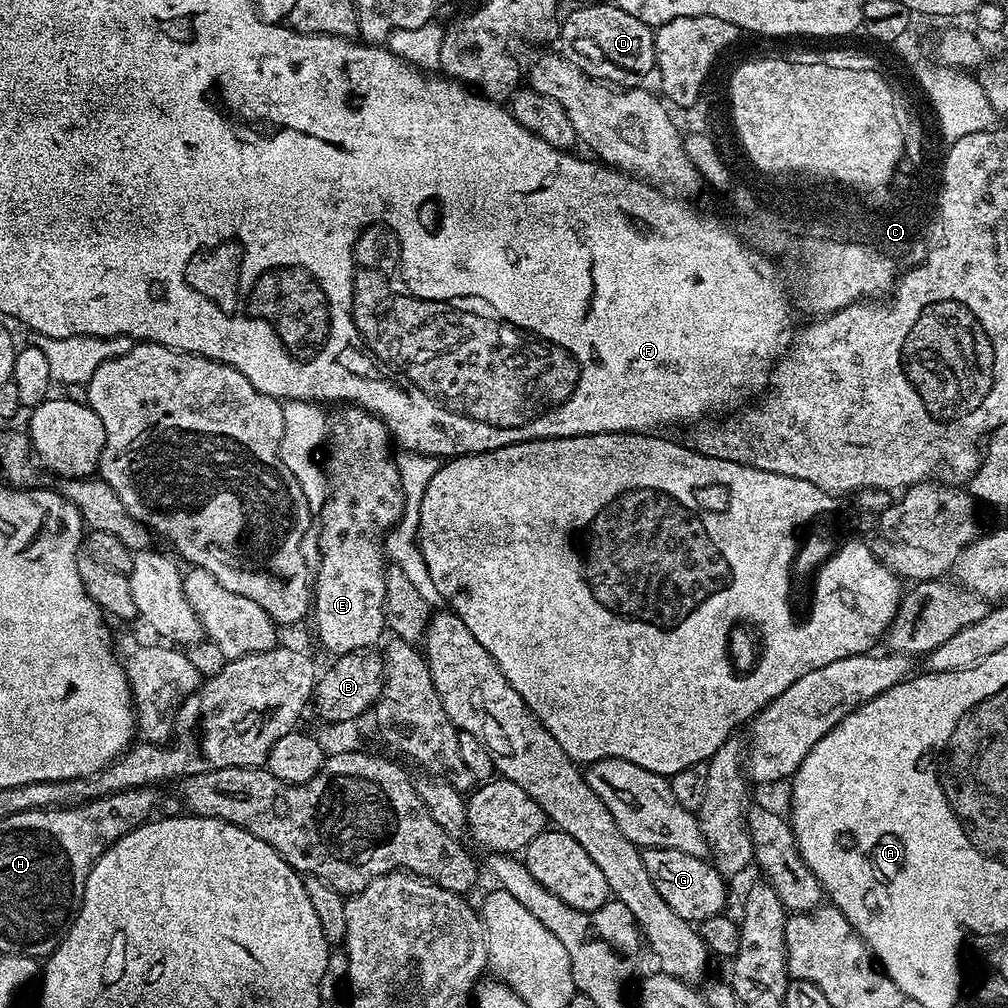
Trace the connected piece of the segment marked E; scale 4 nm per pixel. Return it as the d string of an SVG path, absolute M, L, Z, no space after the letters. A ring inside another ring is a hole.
M340 406L336 413L329 415L328 433L326 435L326 449L328 448L328 464L326 460L326 472L328 475L330 491L327 495L327 500L324 503L324 509L318 514L320 519L320 540L318 539L318 547L320 554L320 565L314 571L314 599L310 609L311 615L316 615L316 634L320 638L321 644L325 650L332 652L333 657L350 656L353 654L363 653L365 650L372 650L381 643L380 635L385 635L386 629L384 626L384 599L386 598L386 553L384 551L384 538L401 523L404 516L404 487L400 481L402 471L401 465L396 464L396 456L392 453L394 449L394 440L390 435L383 419L375 416L372 412L367 412L366 409L359 406Z

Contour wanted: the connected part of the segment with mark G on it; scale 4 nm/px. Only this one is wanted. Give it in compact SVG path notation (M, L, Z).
M665 848L643 849L644 861L646 862L646 874L650 874L650 882L658 894L678 918L686 918L693 922L703 922L721 915L729 903L729 885L725 877L705 857L686 854L682 850L666 850Z

